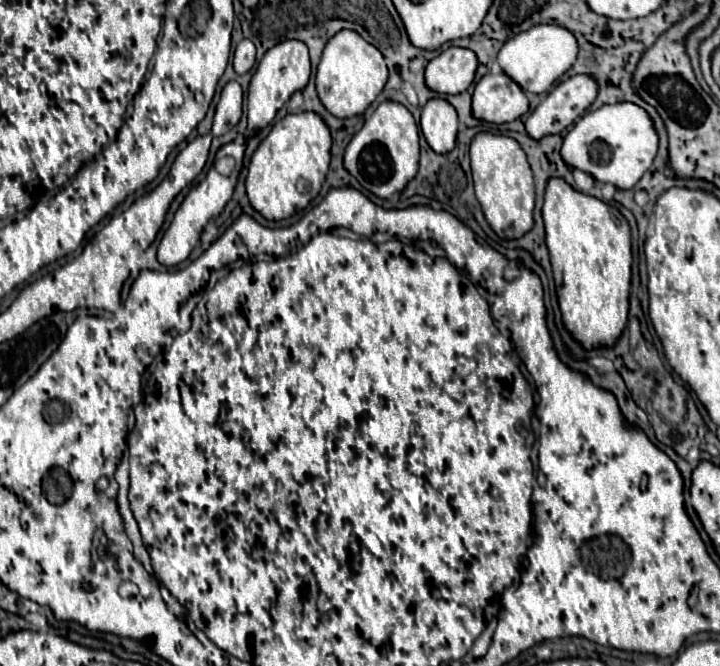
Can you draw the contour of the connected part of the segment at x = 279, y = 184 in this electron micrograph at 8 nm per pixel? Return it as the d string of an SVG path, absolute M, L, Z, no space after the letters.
M303 111L303 113L289 113L281 121L277 121L271 133L259 143L257 151L251 157L249 173L247 173L247 197L255 211L259 211L265 219L285 219L297 213L297 203L303 203L303 209L315 199L321 191L325 181L327 169L331 159L331 131L325 119L319 113Z

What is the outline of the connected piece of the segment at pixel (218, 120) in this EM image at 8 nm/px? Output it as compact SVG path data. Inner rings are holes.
M229 81L223 87L221 99L217 103L211 135L223 135L223 133L227 133L229 129L233 129L239 123L239 119L241 119L241 103L243 103L241 85L237 81Z

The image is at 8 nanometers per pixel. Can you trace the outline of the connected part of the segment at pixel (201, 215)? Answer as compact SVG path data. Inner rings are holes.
M227 143L225 147L221 147L221 149L219 149L219 157L231 155L233 158L215 159L204 180L187 193L187 197L183 199L181 207L177 209L177 213L175 213L175 217L173 217L169 229L165 231L165 235L163 235L161 243L159 243L157 260L161 265L173 267L173 265L185 261L185 259L189 257L189 253L193 251L193 247L195 247L197 241L199 241L199 235L201 235L203 227L223 211L223 207L227 205L227 201L233 197L237 179L230 179L230 175L234 168L235 171L241 169L243 151L245 151L245 147L237 147L235 143ZM234 159L237 161L237 167L235 167Z

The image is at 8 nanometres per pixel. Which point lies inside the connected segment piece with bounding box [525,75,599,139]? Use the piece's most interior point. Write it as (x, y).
(568, 100)

